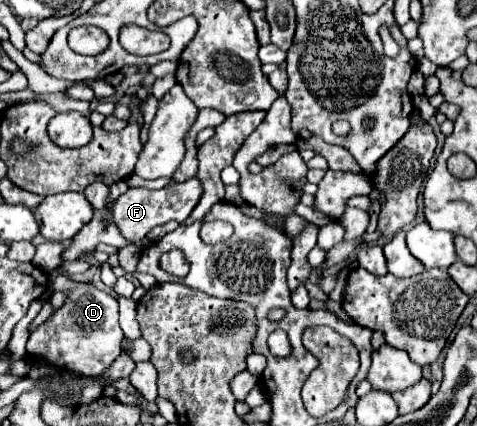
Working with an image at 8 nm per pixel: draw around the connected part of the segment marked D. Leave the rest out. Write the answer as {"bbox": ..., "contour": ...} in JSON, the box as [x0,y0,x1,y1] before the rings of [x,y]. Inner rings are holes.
{"bbox":[26,277,124,375],"contour":[[[68,277],[54,279],[54,291],[64,291],[66,301],[54,313],[52,323],[42,323],[30,333],[26,353],[30,359],[42,357],[46,363],[62,371],[78,371],[84,375],[100,375],[122,353],[124,333],[118,325],[118,301],[114,295],[98,289],[90,281],[72,281]]]}

